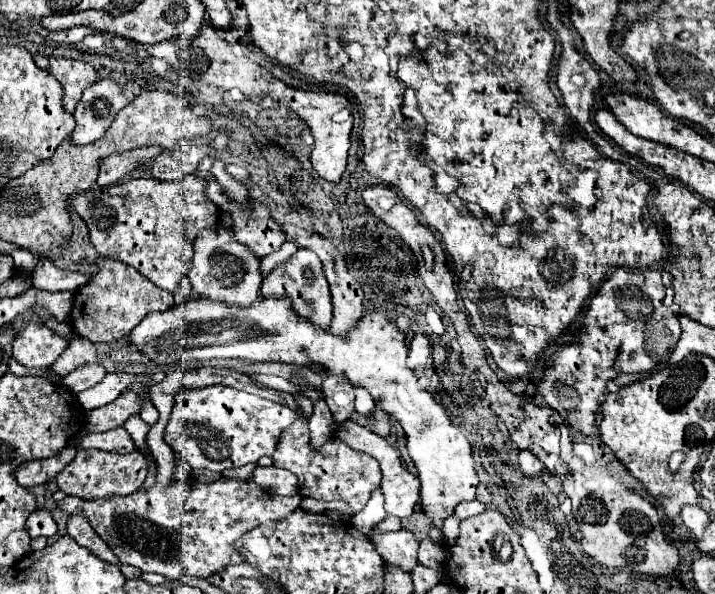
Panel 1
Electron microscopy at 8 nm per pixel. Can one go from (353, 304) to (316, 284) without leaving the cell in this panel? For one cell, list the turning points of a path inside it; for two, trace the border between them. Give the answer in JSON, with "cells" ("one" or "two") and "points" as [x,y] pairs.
{"cells":"two","points":[[299,248],[308,248],[317,254],[318,259],[321,259],[333,305],[333,319],[330,329]]}

